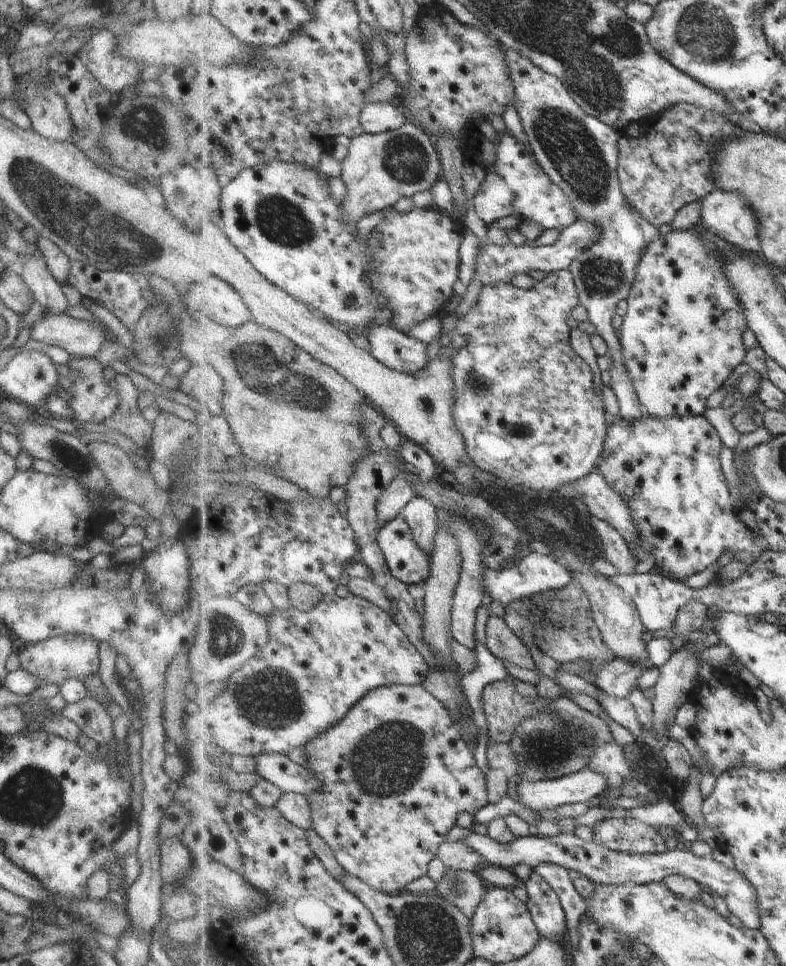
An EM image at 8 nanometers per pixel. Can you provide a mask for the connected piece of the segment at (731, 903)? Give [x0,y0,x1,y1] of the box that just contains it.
[463,832,761,929]

